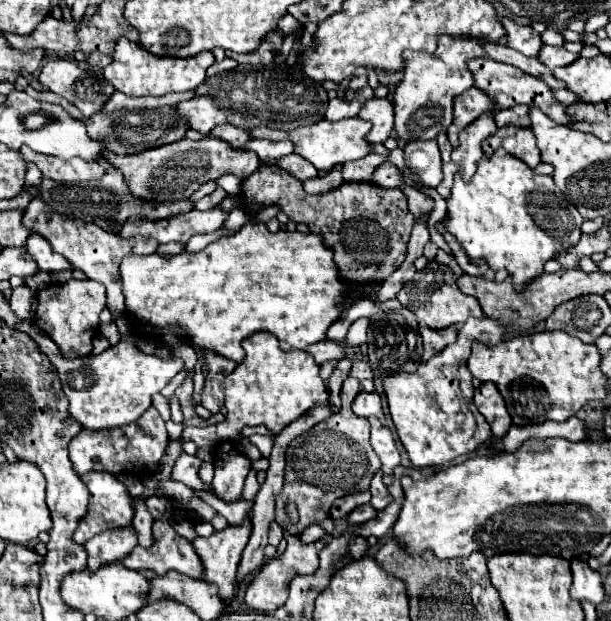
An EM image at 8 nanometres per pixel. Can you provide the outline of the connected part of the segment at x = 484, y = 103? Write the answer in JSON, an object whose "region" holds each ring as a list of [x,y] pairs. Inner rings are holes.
{"region":[[[470,88],[464,94],[456,96],[454,98],[454,122],[450,124],[450,128],[446,132],[450,144],[456,148],[458,146],[458,134],[460,134],[460,130],[464,130],[480,114],[490,112],[490,110],[494,110],[490,98],[484,92],[476,90],[476,88]]]}

